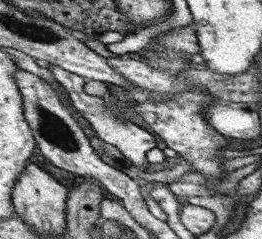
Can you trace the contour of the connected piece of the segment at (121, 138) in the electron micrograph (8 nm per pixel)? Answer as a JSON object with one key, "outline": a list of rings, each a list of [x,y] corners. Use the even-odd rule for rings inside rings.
{"outline":[[[48,63],[46,68],[51,72],[53,78],[63,86],[68,94],[70,103],[83,115],[83,118],[90,124],[93,132],[95,132],[101,140],[117,148],[127,160],[132,162],[132,166],[139,166],[141,164],[146,164],[147,166],[149,164],[149,162],[145,160],[145,152],[157,144],[155,137],[153,137],[151,133],[125,120],[123,117],[116,118],[116,116],[112,116],[112,114],[104,108],[99,97],[83,93],[83,83],[86,81],[84,77],[63,70],[56,64]]]}

